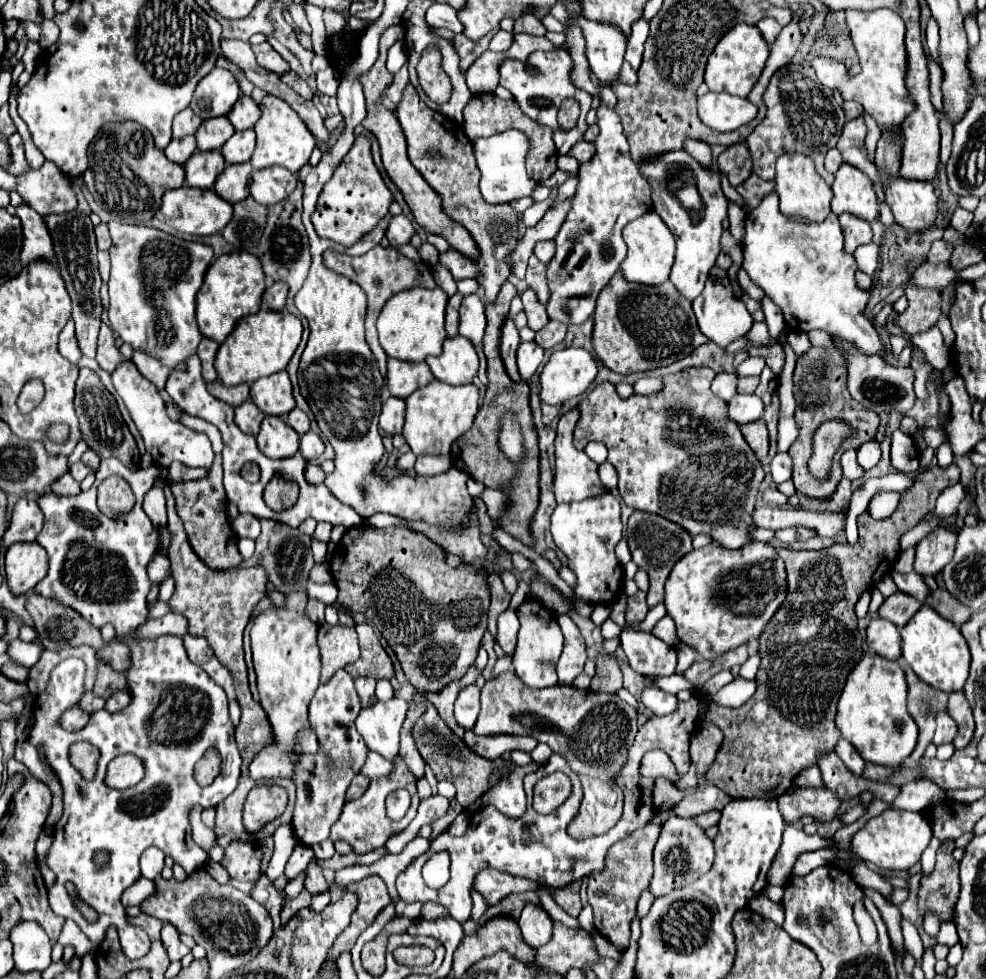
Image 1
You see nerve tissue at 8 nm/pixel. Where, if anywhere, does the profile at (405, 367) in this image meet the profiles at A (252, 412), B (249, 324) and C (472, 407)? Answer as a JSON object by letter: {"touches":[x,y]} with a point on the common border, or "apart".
{"A":"apart","B":"apart","C":{"touches":[419,388]}}

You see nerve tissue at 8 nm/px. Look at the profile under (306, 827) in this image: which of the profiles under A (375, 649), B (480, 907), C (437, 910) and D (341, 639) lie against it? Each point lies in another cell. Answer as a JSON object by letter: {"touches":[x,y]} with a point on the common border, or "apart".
{"A":{"touches":[348,674]},"B":"apart","C":"apart","D":{"touches":[332,675]}}

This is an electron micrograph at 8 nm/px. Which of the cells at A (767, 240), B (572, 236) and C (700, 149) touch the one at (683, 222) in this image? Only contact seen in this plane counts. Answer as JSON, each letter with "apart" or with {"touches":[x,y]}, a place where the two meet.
{"A":"apart","B":{"touches":[648,184]},"C":{"touches":[695,159]}}

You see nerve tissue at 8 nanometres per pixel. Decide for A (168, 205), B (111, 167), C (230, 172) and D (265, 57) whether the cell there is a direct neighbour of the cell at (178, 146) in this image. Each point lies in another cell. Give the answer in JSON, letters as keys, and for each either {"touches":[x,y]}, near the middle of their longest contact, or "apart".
{"A":"apart","B":{"touches":[170,159]},"C":"apart","D":"apart"}

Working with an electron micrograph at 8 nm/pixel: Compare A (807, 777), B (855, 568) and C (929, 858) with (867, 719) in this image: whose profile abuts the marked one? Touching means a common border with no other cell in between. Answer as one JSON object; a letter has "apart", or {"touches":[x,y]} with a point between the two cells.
{"A":"apart","B":{"touches":[840,695]},"C":"apart"}

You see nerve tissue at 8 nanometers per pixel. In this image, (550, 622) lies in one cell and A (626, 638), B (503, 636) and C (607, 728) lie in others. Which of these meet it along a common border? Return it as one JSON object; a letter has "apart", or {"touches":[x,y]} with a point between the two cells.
{"A":"apart","B":{"touches":[517,632]},"C":{"touches":[529,686]}}

